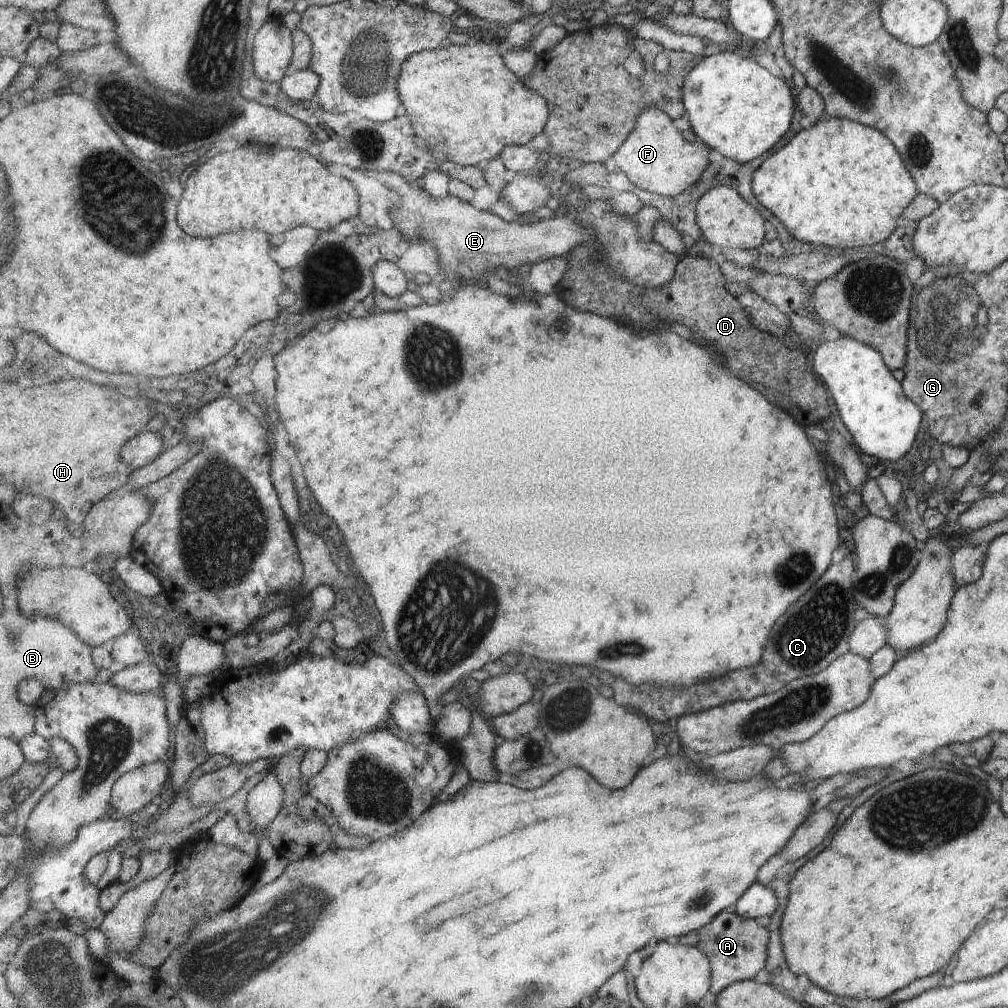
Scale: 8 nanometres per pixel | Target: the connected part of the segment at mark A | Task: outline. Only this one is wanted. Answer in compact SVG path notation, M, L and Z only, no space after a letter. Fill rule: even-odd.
M721 911L698 931L697 950L707 956L711 967L710 997L733 982L752 981L753 976L764 968L768 934L756 919L739 918L735 913Z

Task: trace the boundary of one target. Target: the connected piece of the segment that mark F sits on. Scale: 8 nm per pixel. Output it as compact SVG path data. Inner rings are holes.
M653 107L639 114L628 140L603 164L609 170L621 169L638 188L675 198L697 184L707 166L707 148L689 142L665 111Z

